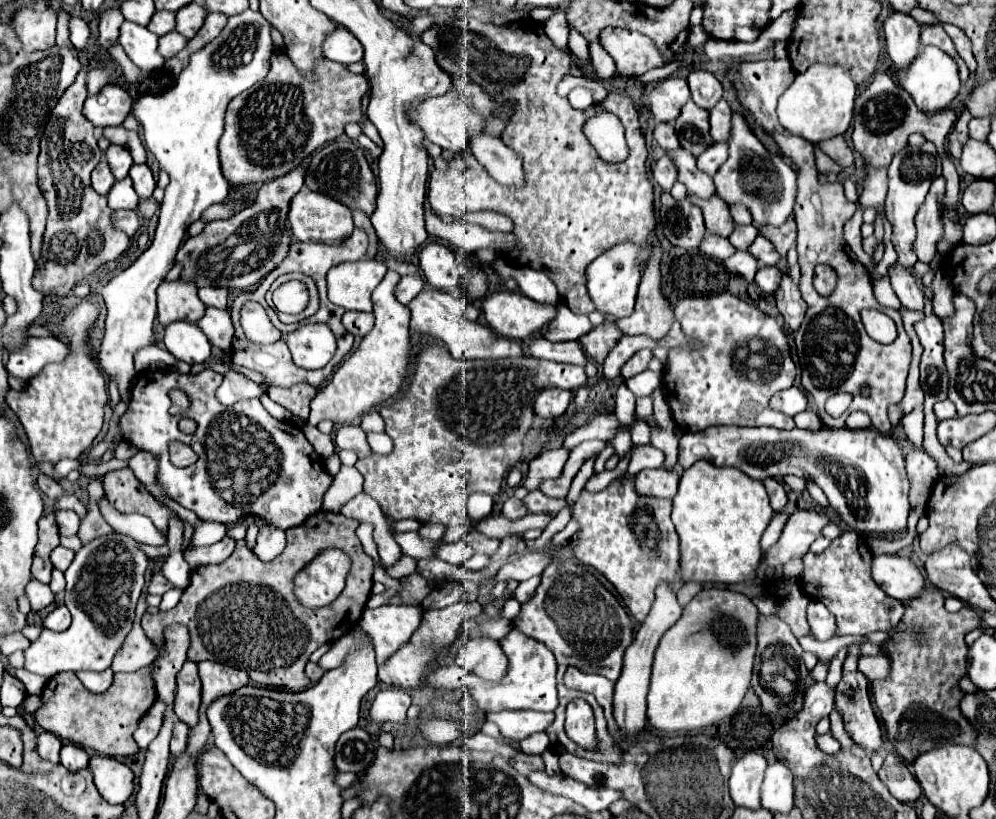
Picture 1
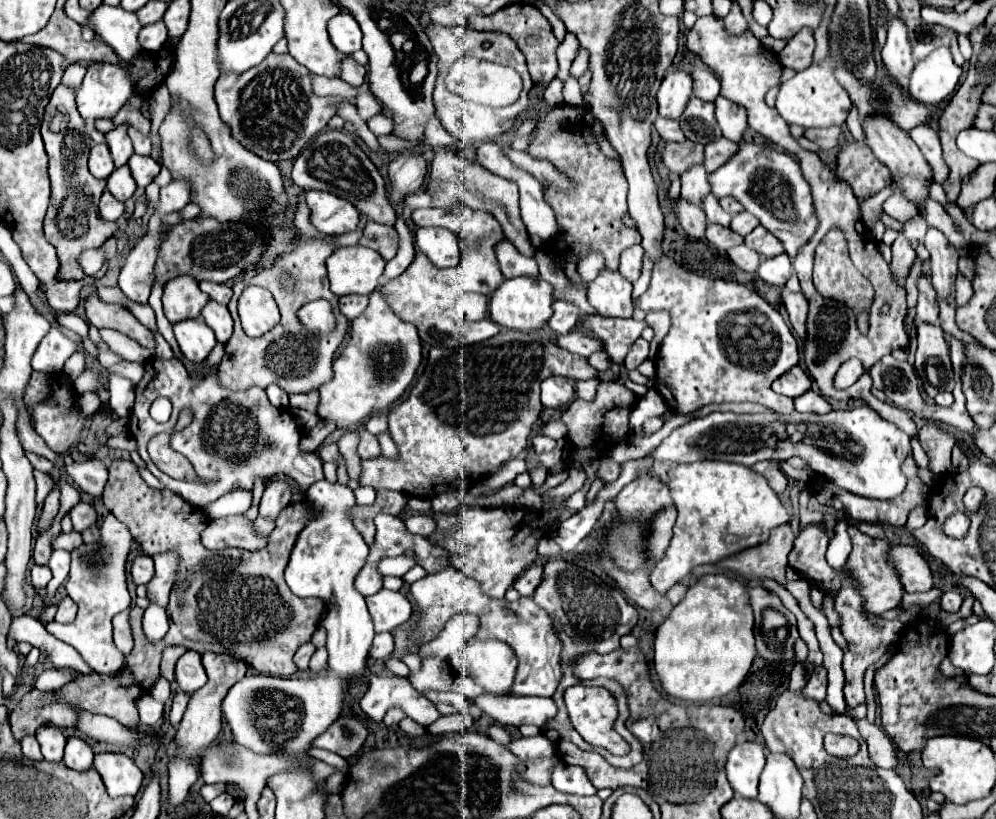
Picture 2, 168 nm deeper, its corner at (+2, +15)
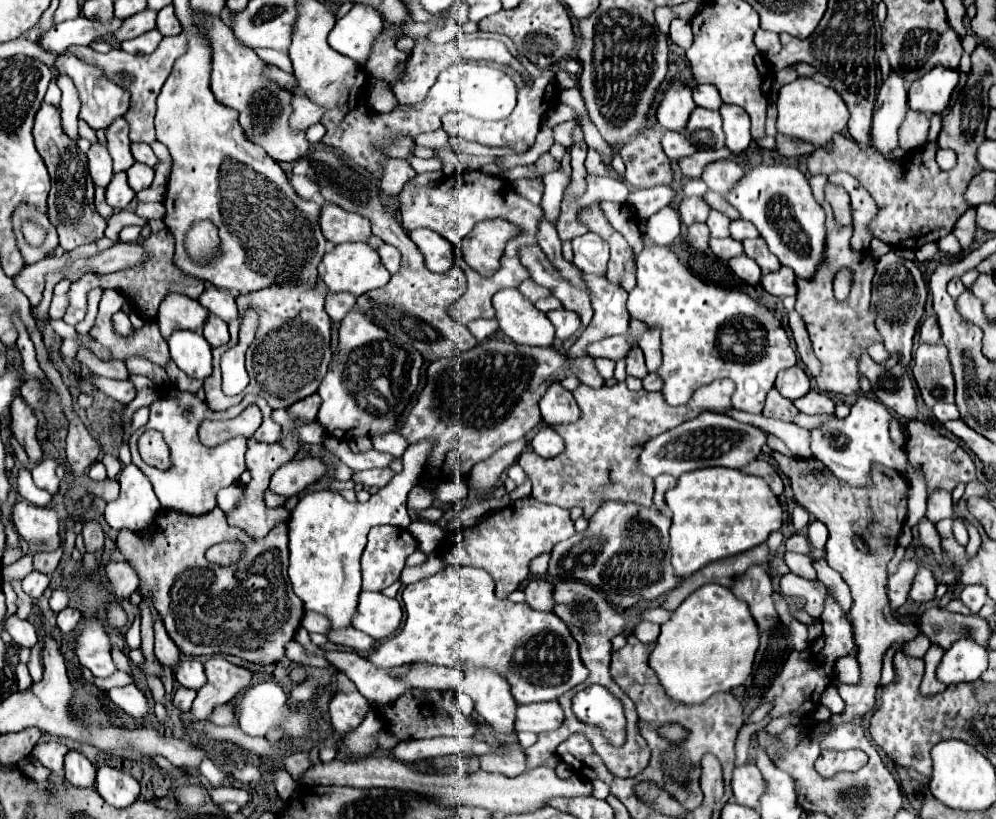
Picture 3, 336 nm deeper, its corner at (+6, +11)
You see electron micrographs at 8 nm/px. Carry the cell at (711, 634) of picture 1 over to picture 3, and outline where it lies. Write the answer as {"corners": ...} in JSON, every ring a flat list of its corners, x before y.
{"corners":[[706,584,692,592,670,616,666,624,662,624,662,632,656,640,656,648,650,654,650,666,658,676,666,696,674,704,694,706,706,702,716,692,728,692,746,682,752,672,754,656,758,650,758,626,750,614,750,608,744,600,736,598,730,588,720,584]]}

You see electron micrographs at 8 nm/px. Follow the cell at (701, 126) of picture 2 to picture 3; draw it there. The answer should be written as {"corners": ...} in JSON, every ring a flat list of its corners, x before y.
{"corners":[[696,108,690,114,688,126,684,128,684,136,698,150,724,148,724,132,722,132,720,112,706,110,706,108]]}

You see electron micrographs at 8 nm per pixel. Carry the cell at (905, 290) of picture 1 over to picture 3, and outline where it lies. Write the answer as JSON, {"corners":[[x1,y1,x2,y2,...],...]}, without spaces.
{"corners":[[928,316,926,320,922,320,920,338,922,338,926,344,938,344,938,342,940,342,940,328,938,328,936,316]]}

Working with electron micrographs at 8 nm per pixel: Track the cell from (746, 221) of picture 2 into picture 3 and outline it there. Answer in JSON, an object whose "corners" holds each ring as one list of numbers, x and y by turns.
{"corners":[[734,220,730,224,730,232,734,240,746,240,746,238,758,238,758,230,754,228,754,224,746,222,746,220]]}

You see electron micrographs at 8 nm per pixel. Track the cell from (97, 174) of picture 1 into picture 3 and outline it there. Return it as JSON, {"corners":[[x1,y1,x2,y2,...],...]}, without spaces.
{"corners":[[92,144,88,150,88,170,92,176,92,182,96,186,108,186,112,180,112,158,106,150,106,146,102,144]]}

